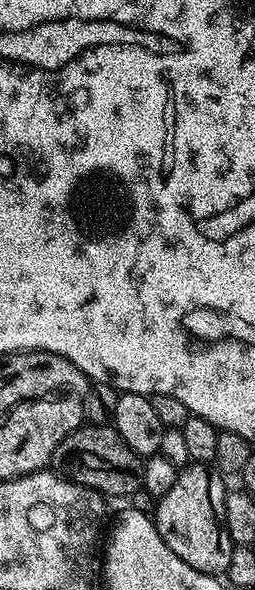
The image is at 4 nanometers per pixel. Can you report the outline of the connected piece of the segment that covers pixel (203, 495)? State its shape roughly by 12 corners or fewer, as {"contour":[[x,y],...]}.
{"contour":[[189,463],[157,497],[160,538],[188,566],[225,573],[227,481]]}

